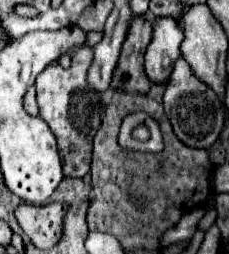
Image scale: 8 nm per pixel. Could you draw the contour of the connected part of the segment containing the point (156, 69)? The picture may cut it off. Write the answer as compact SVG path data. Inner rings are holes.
M158 17L152 23L152 41L146 49L146 75L154 83L166 83L174 61L180 57L180 43L182 43L182 29L178 21L172 17Z

